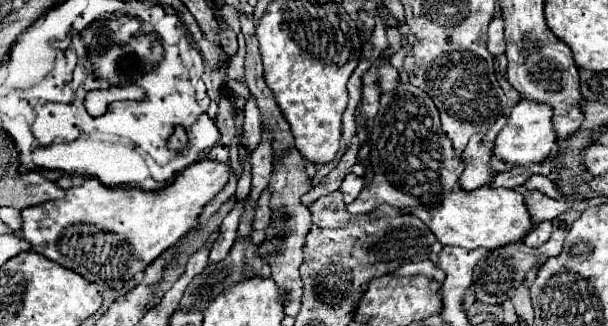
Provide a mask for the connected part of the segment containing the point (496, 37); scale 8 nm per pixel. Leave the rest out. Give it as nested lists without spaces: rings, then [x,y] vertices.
[[[495,17],[495,19],[489,23],[487,49],[491,51],[491,55],[495,58],[505,53],[504,21],[501,17]]]

